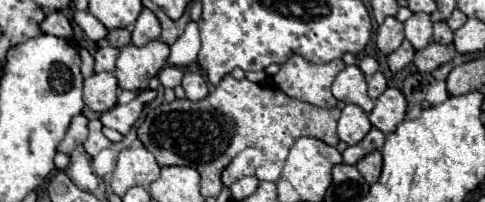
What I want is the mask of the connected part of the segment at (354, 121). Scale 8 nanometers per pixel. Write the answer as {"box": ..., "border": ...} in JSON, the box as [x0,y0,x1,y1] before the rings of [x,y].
{"box":[337,105,371,145],"border":[[[345,105],[337,123],[337,135],[347,145],[357,145],[371,131],[367,113],[357,105]]]}

